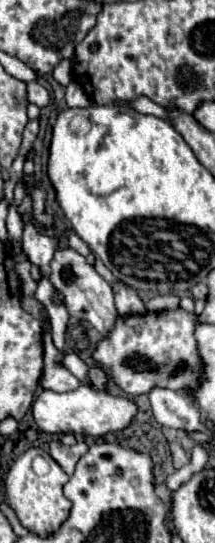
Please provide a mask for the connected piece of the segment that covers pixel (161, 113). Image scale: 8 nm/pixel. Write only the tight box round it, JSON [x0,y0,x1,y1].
[131,98,171,122]

